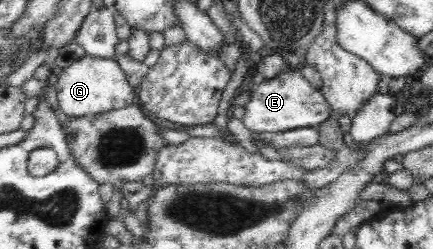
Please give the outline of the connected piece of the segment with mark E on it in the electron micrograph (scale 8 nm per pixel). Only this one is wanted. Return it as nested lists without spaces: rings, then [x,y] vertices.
[[[290,68],[279,73],[275,78],[256,86],[252,91],[248,88],[251,88],[251,84],[246,91],[251,95],[251,100],[244,105],[245,114],[241,120],[252,134],[268,135],[303,127],[316,128],[330,116],[329,107],[322,92],[312,88],[310,82],[304,78],[301,68],[295,70]]]

